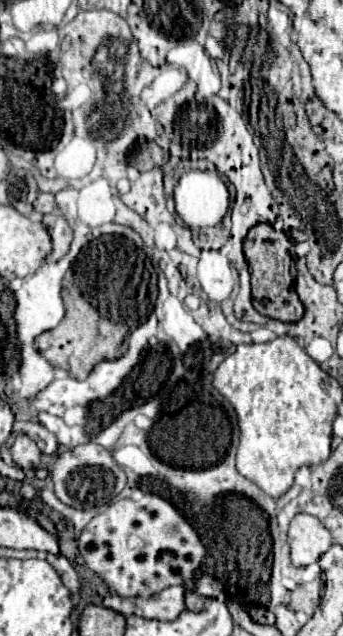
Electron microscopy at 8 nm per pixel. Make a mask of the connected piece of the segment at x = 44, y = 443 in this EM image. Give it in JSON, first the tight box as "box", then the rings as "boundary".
{"box":[16,421,58,455],"boundary":[[[18,421],[16,423],[16,429],[20,433],[26,433],[38,447],[44,455],[54,455],[58,451],[58,443],[56,443],[56,437],[46,429],[42,427],[40,423],[30,423],[30,421]]]}

